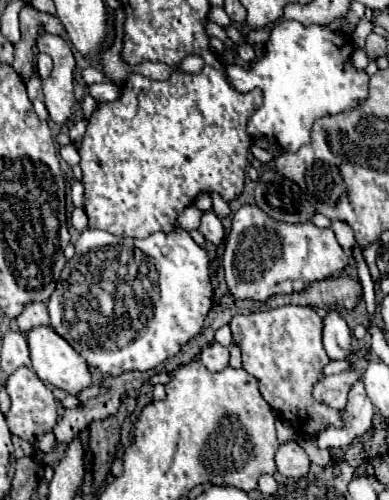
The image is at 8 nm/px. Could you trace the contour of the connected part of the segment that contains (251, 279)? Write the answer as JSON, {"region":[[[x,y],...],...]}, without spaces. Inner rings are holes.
{"region":[[[244,205],[234,213],[222,265],[232,295],[264,301],[276,293],[300,291],[312,281],[328,279],[346,269],[348,263],[350,257],[338,245],[332,229],[318,229],[314,223],[278,223],[258,207]]]}

